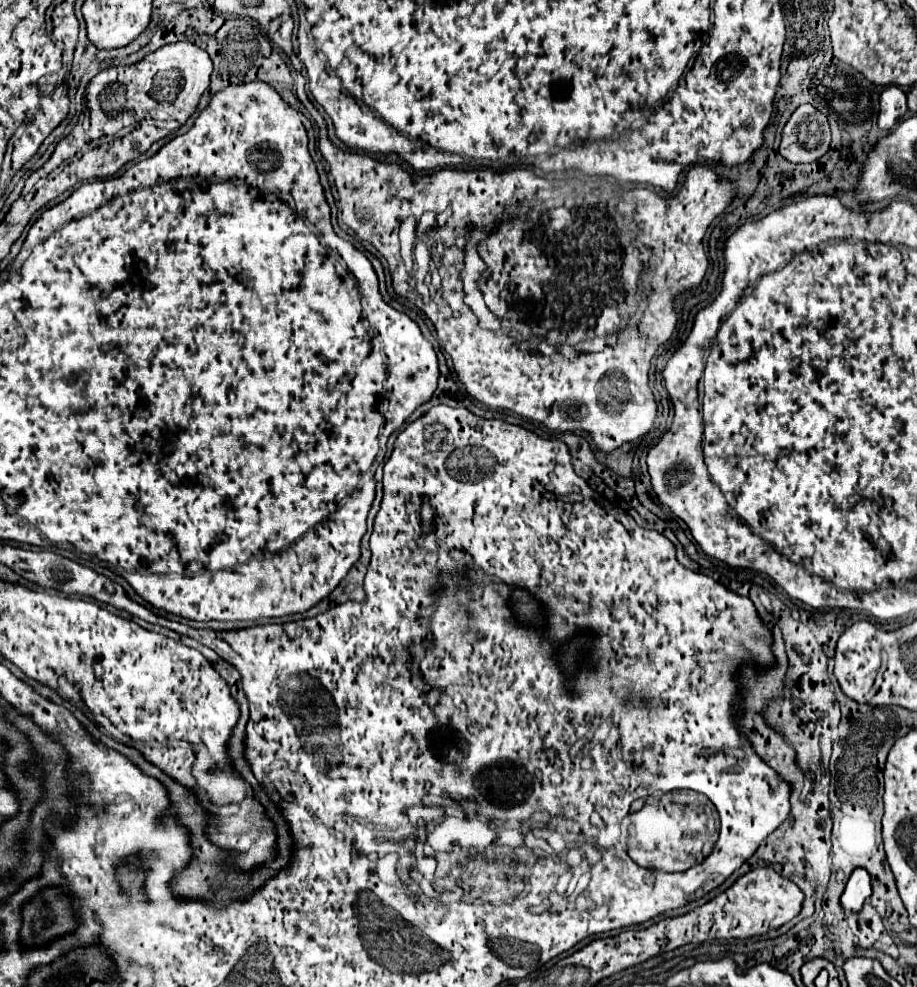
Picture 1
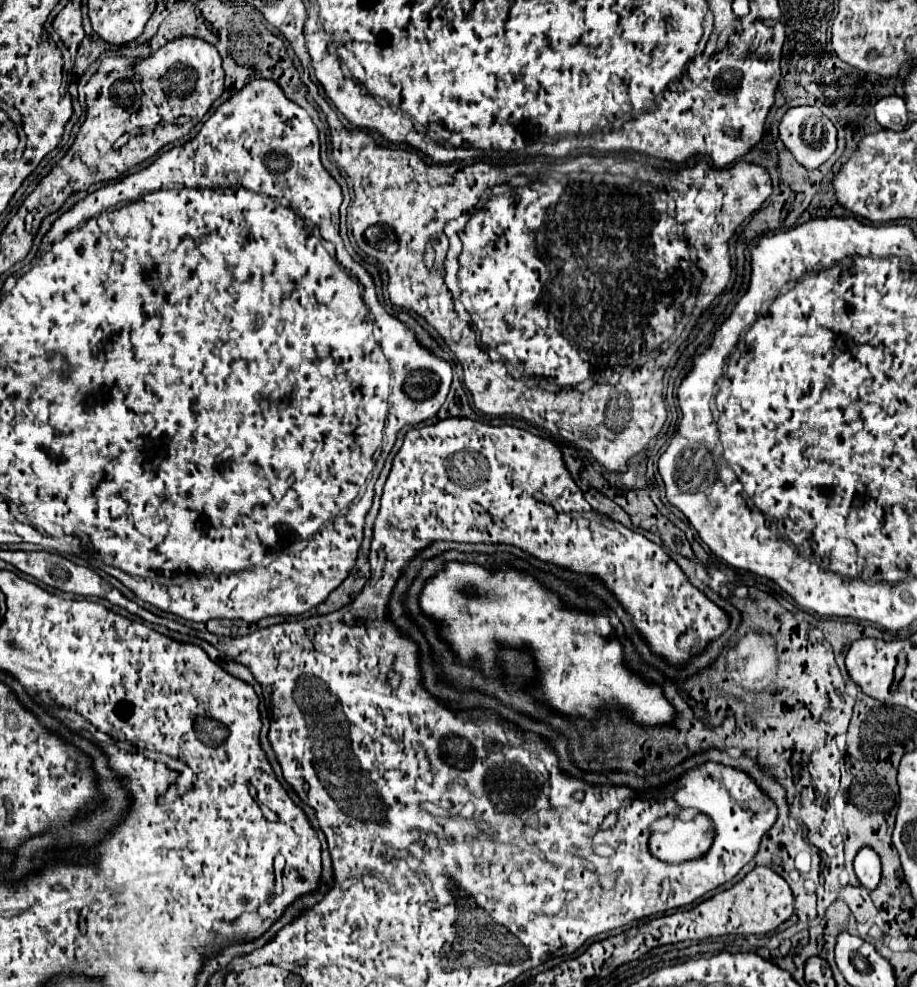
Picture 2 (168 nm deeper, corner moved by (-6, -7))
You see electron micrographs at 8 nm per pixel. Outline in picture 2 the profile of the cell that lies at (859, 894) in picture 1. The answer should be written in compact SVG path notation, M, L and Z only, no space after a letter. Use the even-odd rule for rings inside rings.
M863 847L857 857L855 857L855 875L859 879L859 883L873 891L877 885L879 885L879 879L881 879L881 863L877 859L877 853L869 847Z

